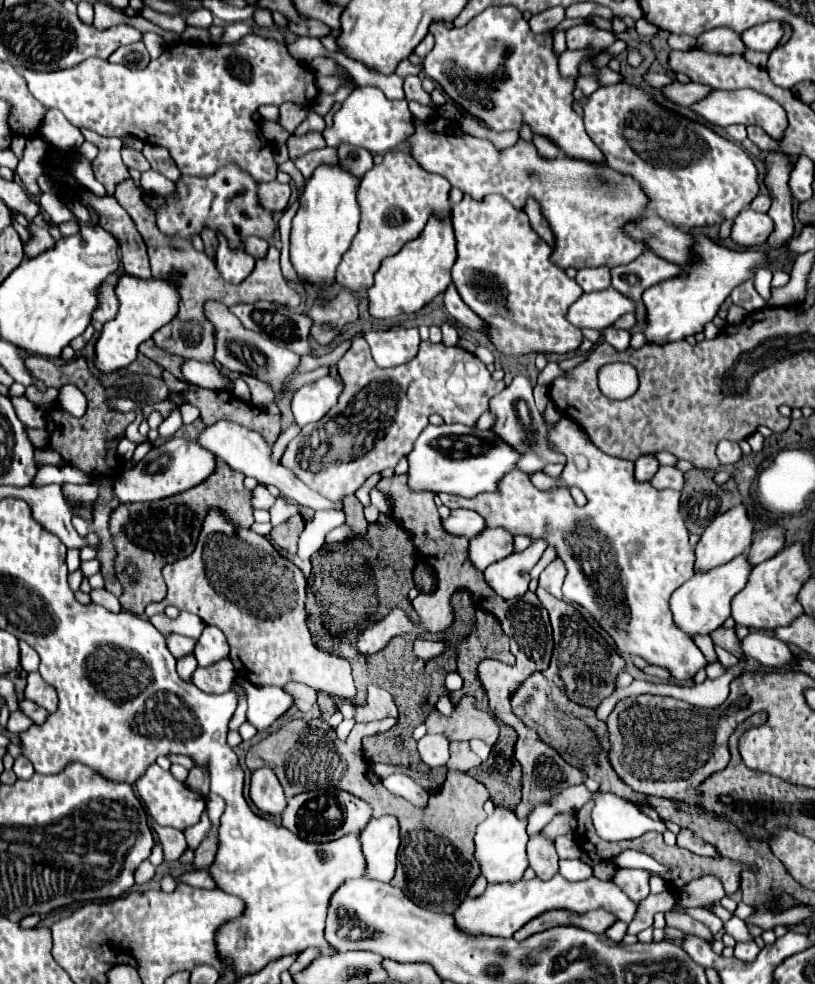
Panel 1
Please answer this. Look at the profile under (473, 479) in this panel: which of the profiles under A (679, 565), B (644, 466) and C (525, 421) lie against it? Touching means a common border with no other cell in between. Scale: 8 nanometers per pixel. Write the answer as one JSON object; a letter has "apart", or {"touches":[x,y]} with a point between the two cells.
{"A":{"touches":[478,493]},"B":"apart","C":{"touches":[507,445]}}

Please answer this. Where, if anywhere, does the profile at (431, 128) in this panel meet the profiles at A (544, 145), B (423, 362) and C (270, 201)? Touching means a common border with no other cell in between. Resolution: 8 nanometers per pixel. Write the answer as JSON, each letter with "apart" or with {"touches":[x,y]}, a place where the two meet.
{"A":{"touches":[541,155]},"B":"apart","C":"apart"}

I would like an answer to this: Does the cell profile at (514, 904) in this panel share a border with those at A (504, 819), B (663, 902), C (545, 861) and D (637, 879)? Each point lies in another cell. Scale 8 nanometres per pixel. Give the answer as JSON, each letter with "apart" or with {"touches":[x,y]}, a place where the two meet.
{"A":{"touches":[505,882]},"B":{"touches":[634,913]},"C":{"touches":[546,879]},"D":{"touches":[623,893]}}

